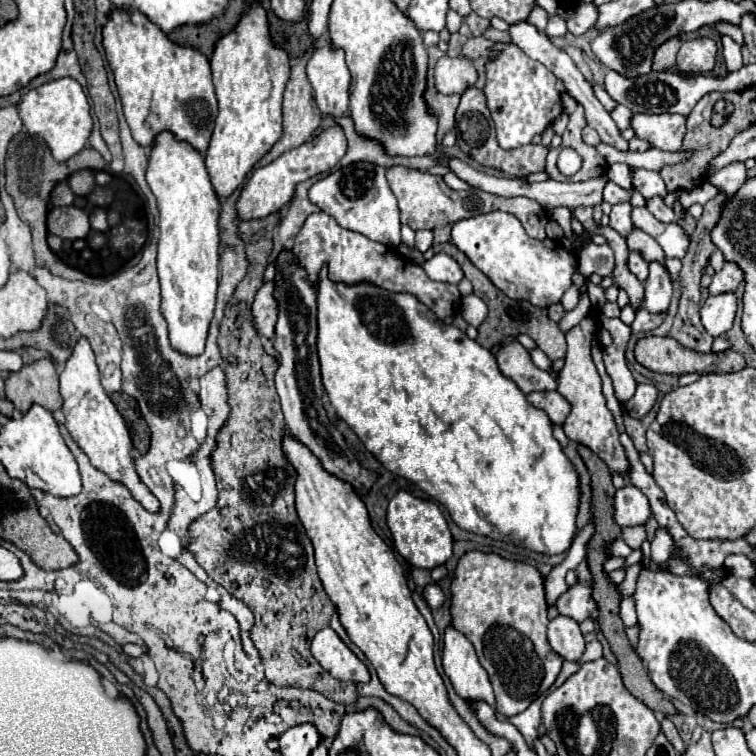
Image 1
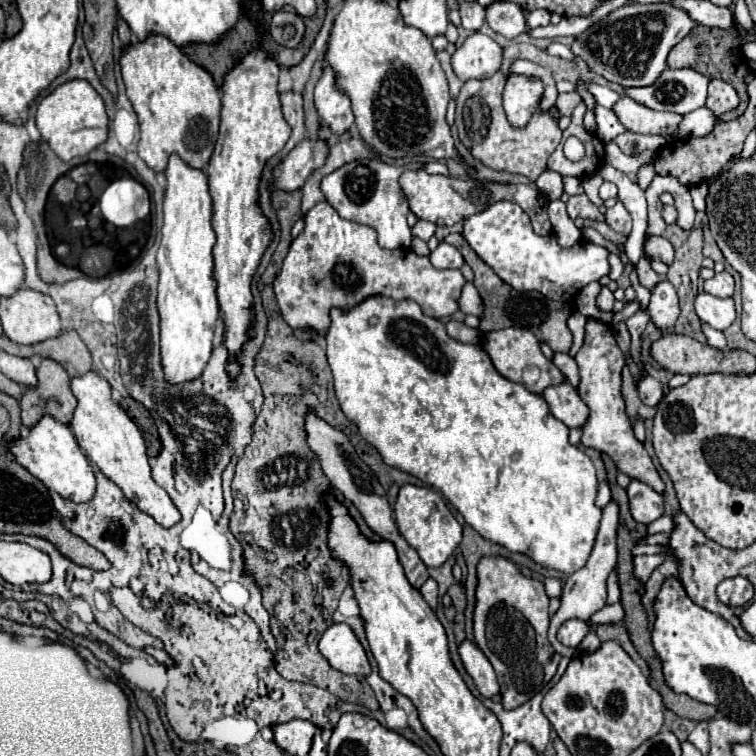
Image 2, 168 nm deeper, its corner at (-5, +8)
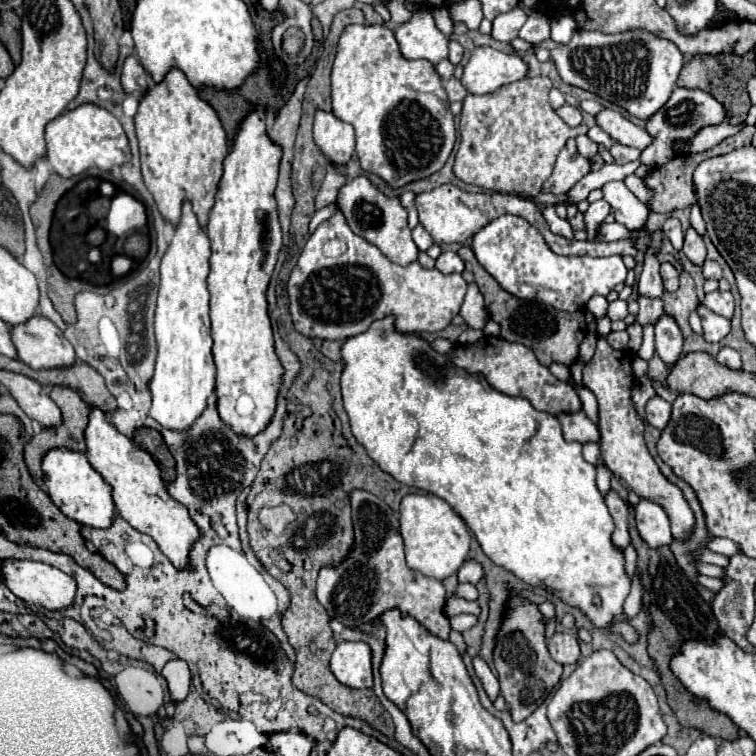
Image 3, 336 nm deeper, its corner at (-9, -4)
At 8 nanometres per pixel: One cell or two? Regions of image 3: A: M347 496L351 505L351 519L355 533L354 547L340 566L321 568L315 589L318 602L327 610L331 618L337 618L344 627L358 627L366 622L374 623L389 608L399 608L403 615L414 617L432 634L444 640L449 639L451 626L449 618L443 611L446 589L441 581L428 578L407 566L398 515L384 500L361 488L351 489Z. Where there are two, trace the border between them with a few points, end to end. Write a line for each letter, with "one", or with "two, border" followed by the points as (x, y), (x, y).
A: one

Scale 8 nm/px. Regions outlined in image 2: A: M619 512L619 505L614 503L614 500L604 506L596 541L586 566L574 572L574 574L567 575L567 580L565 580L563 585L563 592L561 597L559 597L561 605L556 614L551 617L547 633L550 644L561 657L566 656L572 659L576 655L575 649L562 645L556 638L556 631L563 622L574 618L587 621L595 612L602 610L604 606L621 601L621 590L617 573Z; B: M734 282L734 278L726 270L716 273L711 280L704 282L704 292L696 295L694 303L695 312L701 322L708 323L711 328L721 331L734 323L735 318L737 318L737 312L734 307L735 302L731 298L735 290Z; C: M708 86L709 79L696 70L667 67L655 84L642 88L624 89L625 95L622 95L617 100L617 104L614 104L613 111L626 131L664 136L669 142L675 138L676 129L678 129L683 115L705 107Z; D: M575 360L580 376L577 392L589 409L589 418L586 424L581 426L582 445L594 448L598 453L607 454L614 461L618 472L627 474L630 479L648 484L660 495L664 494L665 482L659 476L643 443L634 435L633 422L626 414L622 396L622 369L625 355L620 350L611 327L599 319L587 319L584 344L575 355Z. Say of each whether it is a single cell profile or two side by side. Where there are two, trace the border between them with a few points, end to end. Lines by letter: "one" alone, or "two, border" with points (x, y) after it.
A: two, border (616, 567), (609, 572), (605, 579), (605, 601), (607, 604)
B: two, border (704, 291), (718, 297), (730, 297)
C: two, border (625, 95), (652, 109), (673, 111), (682, 115)
D: one

